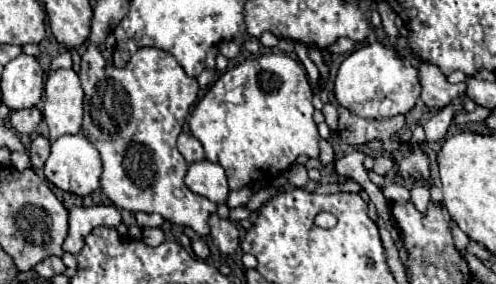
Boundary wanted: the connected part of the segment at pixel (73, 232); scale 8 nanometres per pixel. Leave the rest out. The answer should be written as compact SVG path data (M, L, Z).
M106 205L74 207L74 209L70 209L70 229L68 229L68 237L62 245L62 249L72 255L78 255L86 235L94 227L102 227L102 225L118 227L120 223L122 223L122 215L116 207L106 207Z

